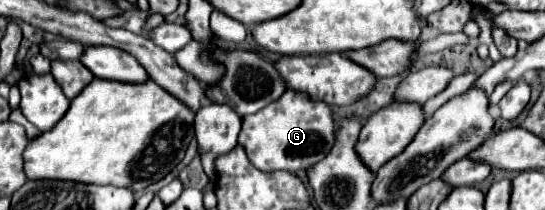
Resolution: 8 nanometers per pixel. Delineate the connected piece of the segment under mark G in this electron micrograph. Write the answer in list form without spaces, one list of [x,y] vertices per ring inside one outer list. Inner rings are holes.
[[[289,89],[263,111],[243,119],[239,145],[245,149],[249,161],[257,169],[295,173],[325,159],[325,155],[331,151],[333,131],[335,121],[331,109],[323,101],[313,101],[307,93]]]

